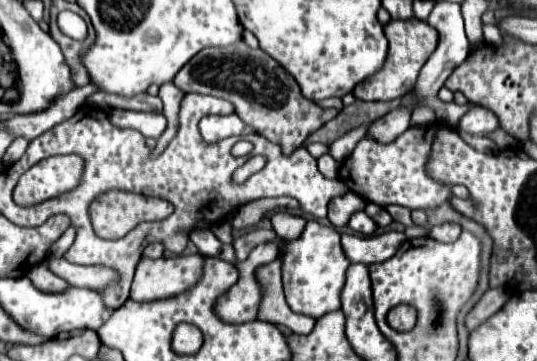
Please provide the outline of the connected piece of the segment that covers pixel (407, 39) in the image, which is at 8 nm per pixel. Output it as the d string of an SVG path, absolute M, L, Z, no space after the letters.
M416 18L390 20L384 26L384 34L390 42L388 58L386 58L386 62L384 62L384 66L378 74L370 76L358 88L354 88L352 94L358 100L396 100L396 98L402 98L404 94L412 92L424 62L430 58L430 54L438 46L438 32L428 22L422 22L422 20L416 20Z

